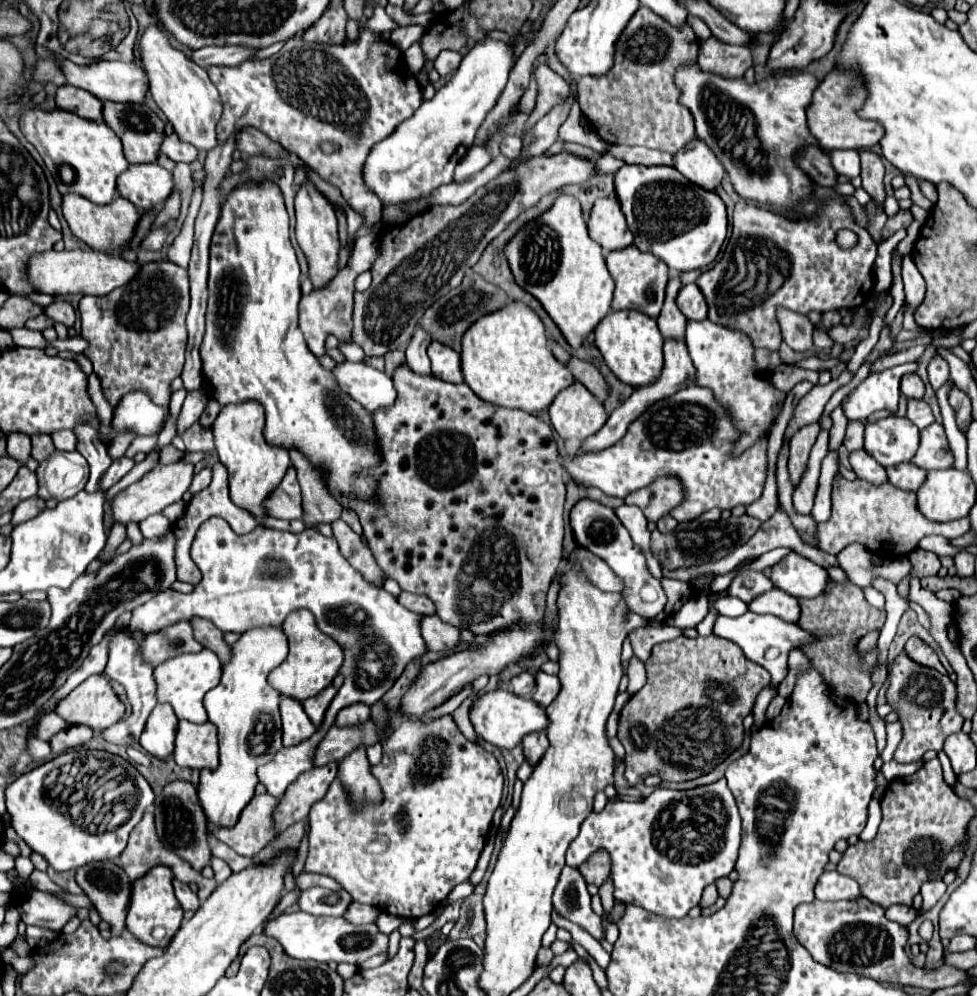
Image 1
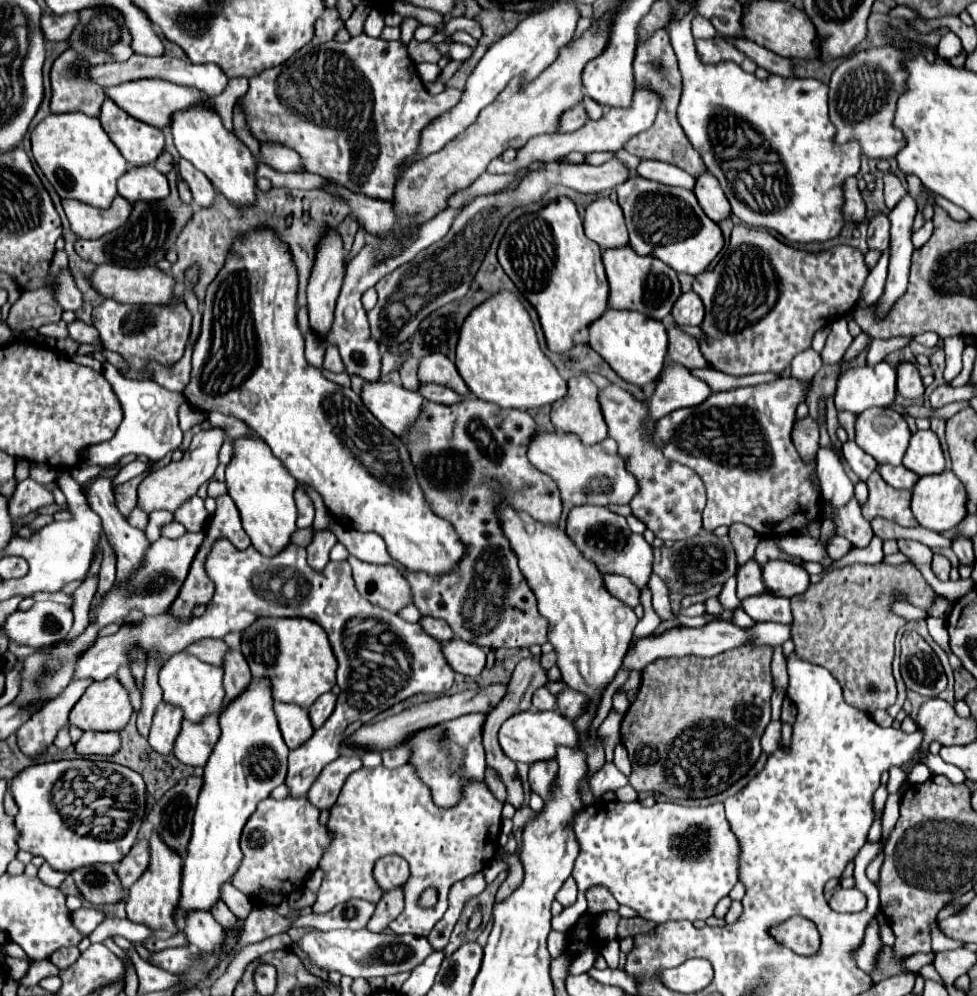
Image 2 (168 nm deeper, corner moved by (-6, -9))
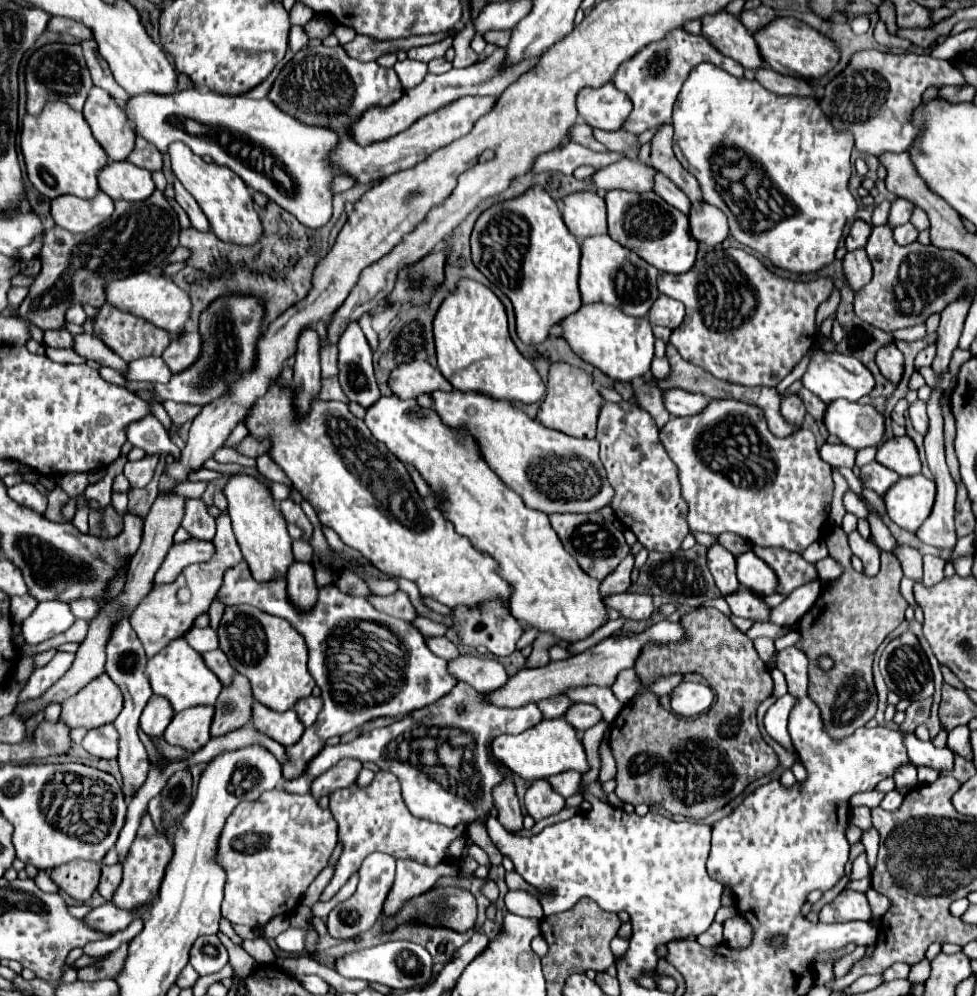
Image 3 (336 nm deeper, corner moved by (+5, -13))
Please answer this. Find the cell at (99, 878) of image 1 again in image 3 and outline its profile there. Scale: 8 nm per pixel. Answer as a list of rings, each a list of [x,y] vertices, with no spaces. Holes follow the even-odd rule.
[[[69,862],[65,866],[57,866],[57,870],[51,870],[51,880],[67,892],[75,900],[89,900],[91,894],[97,890],[101,876],[101,866],[97,862]]]

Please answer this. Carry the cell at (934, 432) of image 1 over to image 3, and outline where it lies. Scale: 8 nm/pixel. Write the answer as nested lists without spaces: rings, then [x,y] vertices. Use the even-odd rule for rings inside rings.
[[[909,436],[889,438],[877,448],[875,460],[899,476],[915,476],[921,472],[921,460],[917,456],[917,448]]]

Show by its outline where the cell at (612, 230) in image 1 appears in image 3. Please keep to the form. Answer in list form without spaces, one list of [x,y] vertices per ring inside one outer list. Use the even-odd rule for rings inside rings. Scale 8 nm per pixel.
[[[593,190],[569,194],[563,198],[563,220],[577,240],[607,234],[605,200]]]

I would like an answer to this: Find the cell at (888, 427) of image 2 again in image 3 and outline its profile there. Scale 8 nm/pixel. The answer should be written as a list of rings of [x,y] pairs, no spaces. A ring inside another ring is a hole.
[[[829,402],[823,418],[829,434],[841,438],[843,444],[861,450],[879,446],[885,440],[885,418],[873,408],[859,402]]]

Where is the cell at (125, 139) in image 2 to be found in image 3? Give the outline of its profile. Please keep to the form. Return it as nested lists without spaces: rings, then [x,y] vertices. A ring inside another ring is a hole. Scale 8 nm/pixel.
[[[91,88],[83,106],[83,116],[111,160],[127,160],[135,146],[135,132],[125,110],[105,90]]]

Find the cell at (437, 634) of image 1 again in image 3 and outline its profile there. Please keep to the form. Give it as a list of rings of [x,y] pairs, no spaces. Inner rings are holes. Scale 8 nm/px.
[[[459,656],[457,660],[449,662],[449,672],[457,676],[457,680],[463,680],[471,684],[477,692],[493,692],[511,678],[505,674],[503,664],[499,664],[495,658],[477,658],[477,656]]]

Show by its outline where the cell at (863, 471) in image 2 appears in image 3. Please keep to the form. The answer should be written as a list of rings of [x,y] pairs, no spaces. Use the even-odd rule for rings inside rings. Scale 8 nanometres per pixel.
[[[823,444],[821,446],[821,458],[835,466],[835,468],[841,468],[841,466],[847,466],[847,468],[853,468],[855,466],[855,450],[851,446],[845,446],[845,444]]]

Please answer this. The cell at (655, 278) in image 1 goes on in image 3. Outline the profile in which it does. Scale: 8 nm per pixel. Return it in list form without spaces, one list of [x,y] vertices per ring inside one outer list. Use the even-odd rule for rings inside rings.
[[[607,234],[585,238],[581,242],[581,268],[579,268],[579,290],[581,302],[603,302],[617,306],[629,316],[641,318],[649,312],[651,304],[657,300],[657,268],[649,266],[635,252],[627,250],[619,242],[611,240]]]

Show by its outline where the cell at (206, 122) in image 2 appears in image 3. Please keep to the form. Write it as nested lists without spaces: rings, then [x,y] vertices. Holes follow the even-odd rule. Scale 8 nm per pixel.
[[[175,142],[169,146],[169,158],[173,164],[175,176],[185,186],[185,190],[195,198],[195,202],[201,206],[201,210],[205,212],[211,224],[211,232],[217,238],[237,246],[253,246],[261,240],[263,226],[261,226],[253,196],[247,184],[235,172],[231,172],[225,166],[217,166],[213,162],[203,162],[183,142]]]

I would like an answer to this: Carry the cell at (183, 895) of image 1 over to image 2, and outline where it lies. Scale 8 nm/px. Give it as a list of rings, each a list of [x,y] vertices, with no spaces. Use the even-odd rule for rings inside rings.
[[[196,910],[196,914],[184,918],[184,932],[188,942],[200,952],[218,950],[224,940],[224,928],[212,918],[212,914],[204,914],[204,910]]]

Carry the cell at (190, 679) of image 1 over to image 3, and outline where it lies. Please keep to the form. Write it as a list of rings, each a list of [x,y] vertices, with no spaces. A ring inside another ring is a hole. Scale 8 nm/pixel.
[[[183,636],[175,638],[173,642],[169,642],[165,646],[165,650],[157,652],[149,660],[149,664],[147,664],[147,676],[149,676],[153,692],[157,696],[169,698],[171,706],[175,708],[175,712],[181,712],[185,708],[193,708],[193,706],[199,706],[199,704],[211,706],[211,704],[215,704],[219,692],[223,690],[223,684],[219,682],[219,678],[205,666],[203,656],[199,652],[195,652],[187,644],[187,640]]]

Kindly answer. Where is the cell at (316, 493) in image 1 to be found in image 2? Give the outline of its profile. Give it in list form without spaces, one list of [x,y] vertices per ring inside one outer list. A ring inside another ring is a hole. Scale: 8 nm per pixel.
[[[314,530],[312,542],[306,546],[308,564],[314,570],[322,570],[328,562],[328,554],[336,542],[338,542],[338,538],[330,530]]]

